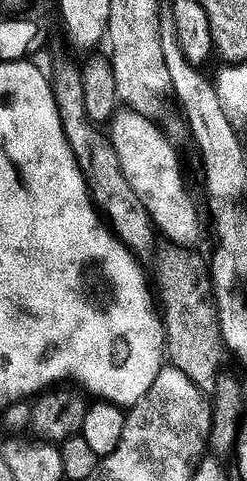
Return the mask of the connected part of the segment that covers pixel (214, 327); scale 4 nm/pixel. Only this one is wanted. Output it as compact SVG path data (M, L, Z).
M170 241L162 242L155 251L158 279L155 285L164 319L167 337L165 351L170 364L181 369L204 394L213 395L222 370L220 367L225 356L225 346L212 289L210 264L205 255L203 257L197 252Z

